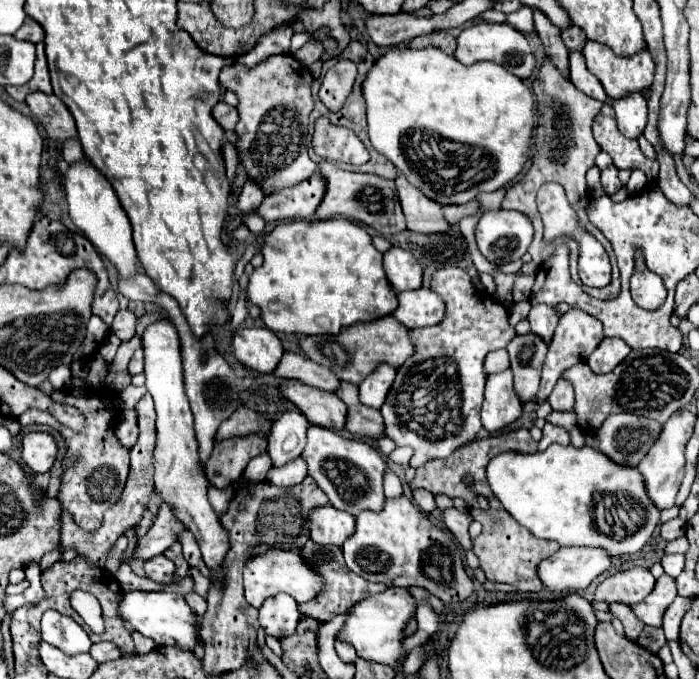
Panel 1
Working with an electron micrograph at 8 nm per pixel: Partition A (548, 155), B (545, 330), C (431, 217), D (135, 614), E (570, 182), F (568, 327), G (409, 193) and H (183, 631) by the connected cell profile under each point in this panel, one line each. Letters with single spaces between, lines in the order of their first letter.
A E
B
C G
D H
F

